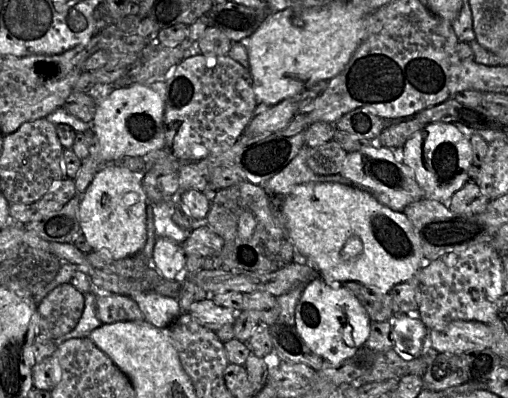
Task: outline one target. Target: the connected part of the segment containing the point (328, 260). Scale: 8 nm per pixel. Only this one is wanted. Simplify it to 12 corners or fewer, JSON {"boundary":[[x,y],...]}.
{"boundary":[[359,186],[277,199],[331,285],[389,292],[425,264],[407,216]]}

